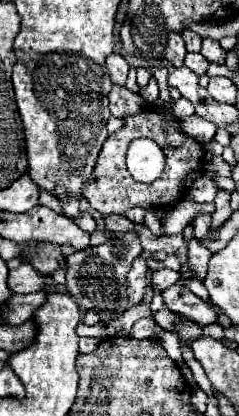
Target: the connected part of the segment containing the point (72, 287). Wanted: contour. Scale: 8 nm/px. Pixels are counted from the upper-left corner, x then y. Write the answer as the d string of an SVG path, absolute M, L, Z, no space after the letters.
M129 240L129 252L115 252L109 248L109 242L79 250L77 254L71 254L69 260L69 272L67 272L67 292L73 296L73 300L83 306L85 310L95 310L101 316L103 324L109 324L113 318L123 314L127 308L127 272L131 268L131 262L143 252L139 240Z

